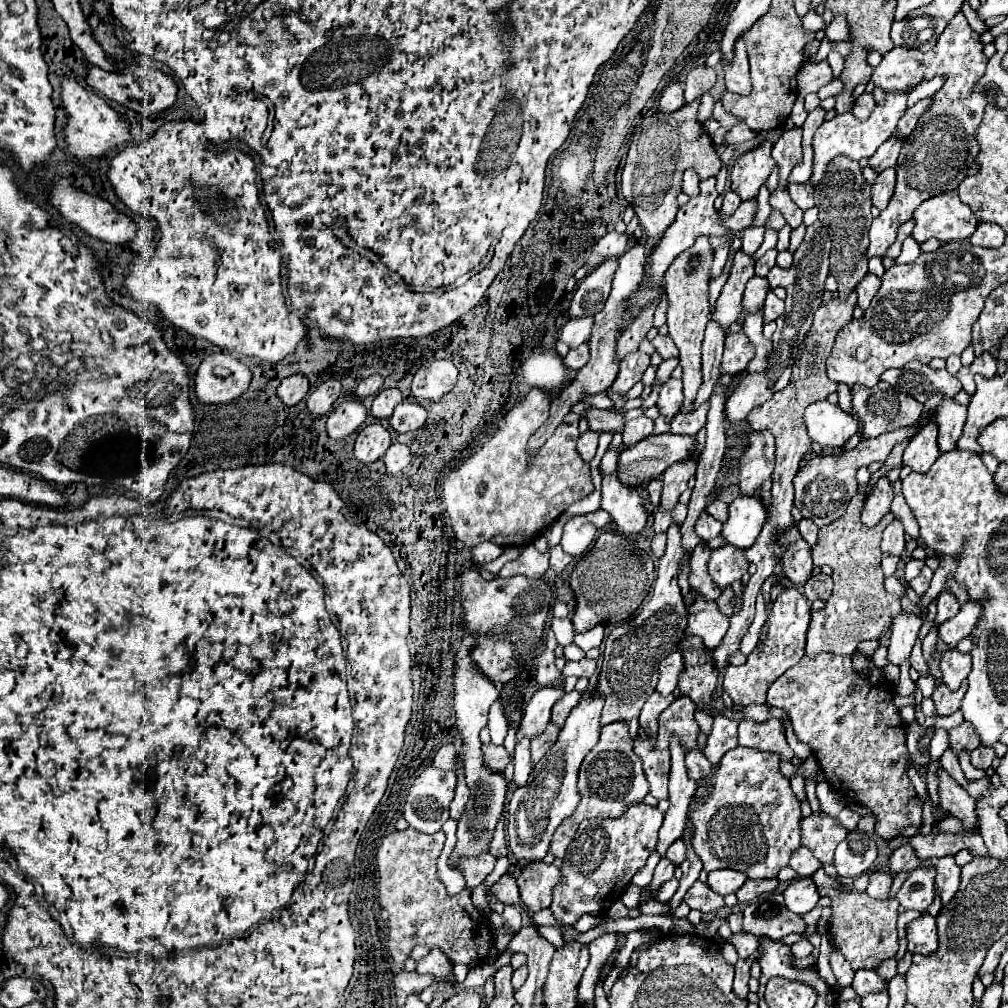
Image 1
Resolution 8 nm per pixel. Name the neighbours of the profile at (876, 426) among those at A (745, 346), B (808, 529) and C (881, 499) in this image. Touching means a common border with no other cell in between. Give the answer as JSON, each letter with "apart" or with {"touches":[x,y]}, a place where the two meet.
{"A":"apart","B":"apart","C":"apart"}

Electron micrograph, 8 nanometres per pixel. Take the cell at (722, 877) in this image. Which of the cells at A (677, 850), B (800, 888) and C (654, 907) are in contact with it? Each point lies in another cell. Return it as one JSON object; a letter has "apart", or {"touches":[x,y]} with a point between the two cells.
{"A":"apart","B":"apart","C":"apart"}

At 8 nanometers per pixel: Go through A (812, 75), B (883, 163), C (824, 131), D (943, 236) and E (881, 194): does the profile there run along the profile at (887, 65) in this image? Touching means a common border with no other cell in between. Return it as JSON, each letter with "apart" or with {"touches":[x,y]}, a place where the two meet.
{"A":"apart","B":{"touches":[899,153]},"C":{"touches":[895,94]},"D":{"touches":[931,197]},"E":{"touches":[893,191]}}

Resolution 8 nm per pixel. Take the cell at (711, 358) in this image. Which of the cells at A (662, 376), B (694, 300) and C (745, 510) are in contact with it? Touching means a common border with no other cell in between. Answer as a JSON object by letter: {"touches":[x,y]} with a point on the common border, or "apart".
{"A":"apart","B":{"touches":[701,364]},"C":"apart"}

